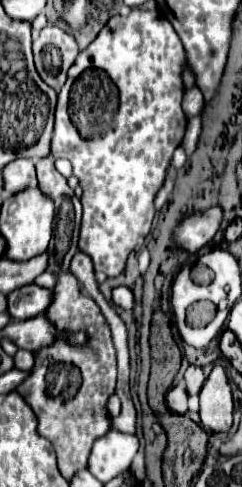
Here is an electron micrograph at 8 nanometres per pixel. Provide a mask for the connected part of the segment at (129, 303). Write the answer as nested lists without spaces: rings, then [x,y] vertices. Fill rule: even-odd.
[[[118,286],[114,288],[114,304],[124,308],[124,310],[132,310],[134,308],[134,292],[128,288],[128,286]]]

